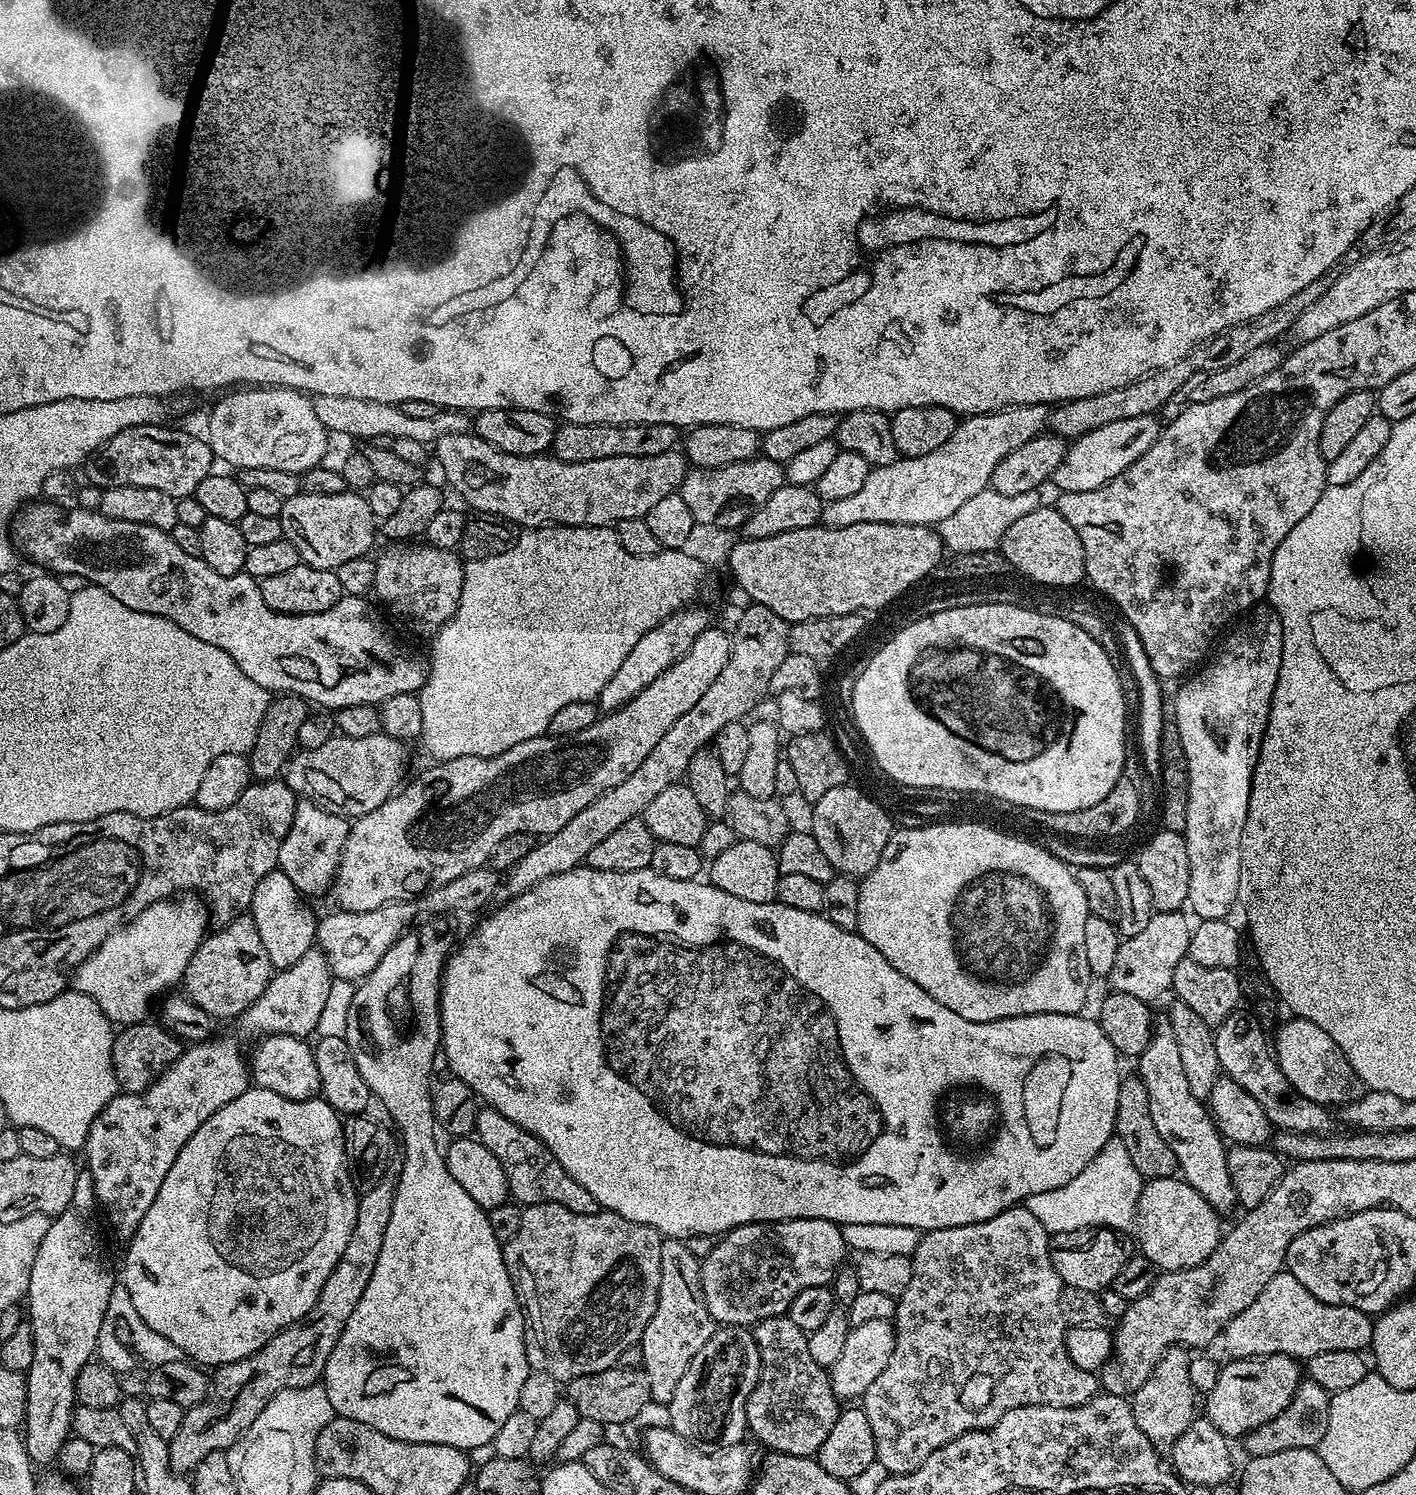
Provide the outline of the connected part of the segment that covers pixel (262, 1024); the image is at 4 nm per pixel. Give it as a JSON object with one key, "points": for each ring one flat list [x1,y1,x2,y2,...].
{"points":[[313,946,308,953,302,955,296,965,279,970,273,975,266,990,239,1017,241,1024,255,1038,266,1036,299,1036,308,1038,316,1032,318,1017,326,1007,326,997,330,994,330,986,334,977,328,959,319,947]]}

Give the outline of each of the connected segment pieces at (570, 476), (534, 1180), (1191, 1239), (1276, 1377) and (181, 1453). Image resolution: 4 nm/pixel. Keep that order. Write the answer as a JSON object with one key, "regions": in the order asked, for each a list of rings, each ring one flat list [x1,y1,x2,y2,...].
{"regions":[[[471,431,459,432,458,434,446,434,442,438,438,438,434,445,434,460,437,460,437,462,444,467,444,476,448,479,449,486,452,487,470,507,477,508,477,510,480,511,477,513,483,514,488,518,499,518,513,526,519,526,519,524,521,524,519,527,524,530,529,528,546,528,553,524,607,528,609,526,615,526,620,520,641,519,661,500,661,498,675,496,679,493,680,484,690,469,688,457,680,450,673,450,666,454,654,454,646,458,598,458,594,462,562,462,551,454,545,454,543,456,515,456,514,454,506,454,502,450,490,446,490,442,478,438]],[[487,1106,481,1107,476,1119,474,1136,475,1139,482,1142,482,1146,486,1146,486,1150,490,1150,490,1154,494,1154,494,1158,498,1158,498,1162,502,1162,502,1170,506,1170,508,1195,515,1203,521,1206,557,1204,566,1206,566,1210,574,1210,574,1214,594,1214,601,1211,600,1203,594,1198,594,1194,590,1194,590,1190,586,1190,586,1186,578,1186,578,1182,574,1182,574,1178,570,1178,570,1174,566,1174,566,1170,562,1170,562,1162,558,1162,558,1158,554,1158,554,1154,550,1154,548,1147,538,1138,534,1138,534,1134,530,1134,514,1122,510,1122,510,1118,506,1118,506,1114,498,1114,498,1110]],[[1156,1176,1147,1179,1140,1191,1134,1234,1141,1255,1159,1271,1188,1269,1200,1265,1220,1244,1221,1215,1206,1198,1178,1176]],[[1286,1354,1246,1356,1229,1361,1228,1365,1225,1363,1221,1367,1214,1390,1206,1394,1206,1418,1214,1426,1218,1426,1223,1436,1243,1438,1250,1430,1270,1422,1270,1418,1278,1418,1278,1414,1282,1414,1282,1410,1290,1406,1302,1379,1302,1364,1296,1357]],[[385,1178,359,1197,360,1213,354,1222,354,1234,350,1234,350,1242,346,1242,346,1250,342,1250,338,1266,330,1270,330,1278,326,1278,326,1286,322,1286,318,1302,301,1320,274,1334,274,1338,270,1338,262,1350,215,1369,216,1376,214,1372,211,1387,228,1389,217,1400,206,1399,185,1411,178,1434,174,1434,174,1438,168,1442,170,1464,176,1472,191,1474,196,1471,198,1462,206,1458,206,1454,232,1448,234,1442,242,1438,250,1422,262,1414,266,1402,270,1402,270,1398,274,1398,283,1388,310,1386,323,1377,326,1362,330,1354,334,1354,334,1346,338,1346,338,1338,342,1338,342,1330,346,1330,346,1322,350,1322,354,1306,358,1306,362,1294,366,1294,374,1266,378,1266,378,1254,382,1254,382,1241,386,1239,386,1226,390,1226,396,1191,397,1181]]]}

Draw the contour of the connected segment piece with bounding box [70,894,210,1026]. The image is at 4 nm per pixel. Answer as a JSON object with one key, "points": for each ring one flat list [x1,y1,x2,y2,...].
{"points":[[184,894,179,898,154,902,150,906,146,906,146,910,142,910,142,914,135,916,129,924,123,924,121,928,111,932,76,967,70,981,71,987,75,991,94,998,94,1002,98,1002,98,1006,102,1006,102,1014,106,1014,106,1018,112,1021,113,1025,127,1026,147,1021,152,1003,154,1003,154,1008,161,997,171,993,175,989,172,987,175,984,177,987,183,981,186,966,190,962,194,950,198,950,198,946,204,941,209,928,210,908,199,895]]}

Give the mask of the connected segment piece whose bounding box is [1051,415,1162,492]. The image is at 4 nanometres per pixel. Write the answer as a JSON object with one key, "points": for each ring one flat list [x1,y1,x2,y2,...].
{"points":[[1155,415,1142,418,1122,418,1122,422,1110,422,1106,426,1098,426,1098,430,1090,430,1090,434,1080,436,1067,445,1062,462,1052,475,1051,483,1057,484,1060,492,1081,492,1082,490,1098,490,1110,478,1118,478,1126,466,1138,462,1150,446,1160,437,1162,424]]}

